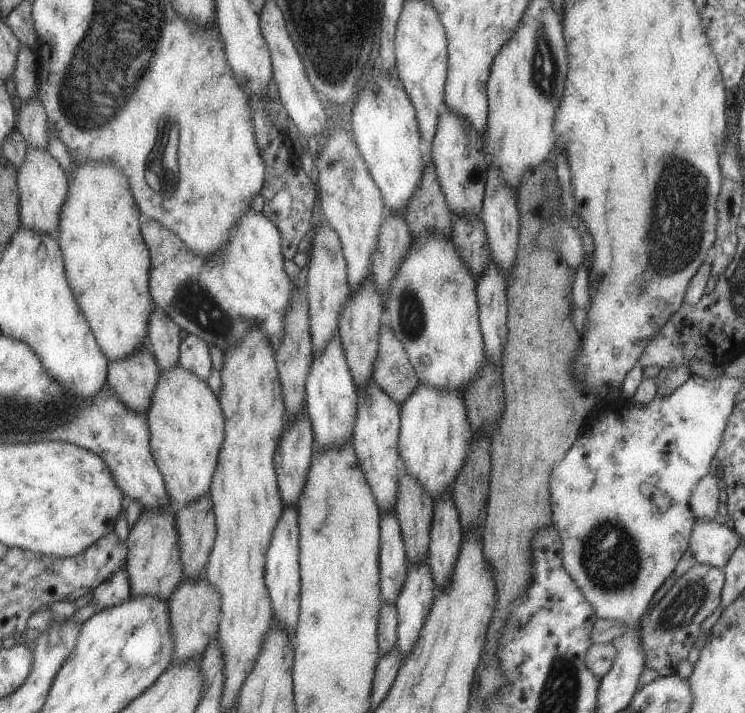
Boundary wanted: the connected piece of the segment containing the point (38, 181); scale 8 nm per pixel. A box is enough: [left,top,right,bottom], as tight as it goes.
[15,148,67,234]

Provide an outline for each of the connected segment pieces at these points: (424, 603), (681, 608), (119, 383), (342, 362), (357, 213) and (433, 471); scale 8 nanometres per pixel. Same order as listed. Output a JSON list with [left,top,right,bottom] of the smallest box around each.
[[394,560,435,661],[641,564,723,677],[106,344,160,414],[305,336,357,448],[313,128,385,292],[397,384,472,500]]

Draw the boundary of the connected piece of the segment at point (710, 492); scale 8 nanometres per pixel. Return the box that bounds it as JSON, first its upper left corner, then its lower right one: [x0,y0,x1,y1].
[688,470,722,521]

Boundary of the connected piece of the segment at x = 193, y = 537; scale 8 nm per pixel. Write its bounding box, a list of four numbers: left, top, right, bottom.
[175,492,216,580]

